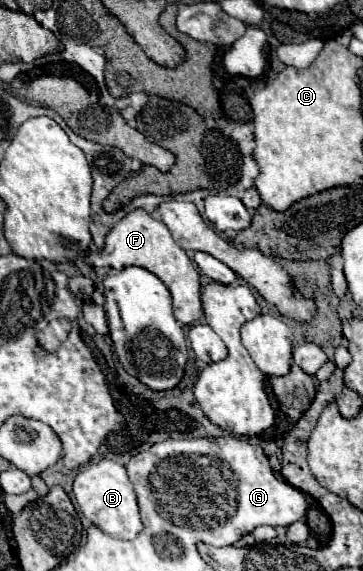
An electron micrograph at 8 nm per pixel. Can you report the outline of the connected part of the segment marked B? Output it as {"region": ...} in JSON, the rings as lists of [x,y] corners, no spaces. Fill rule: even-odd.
{"region":[[[101,459],[99,463],[87,465],[73,479],[73,493],[75,493],[77,505],[83,511],[83,515],[93,525],[97,525],[101,531],[109,533],[111,537],[133,539],[143,529],[141,519],[139,519],[139,507],[137,507],[135,491],[133,491],[133,485],[131,485],[123,465],[119,465],[111,459]]]}

